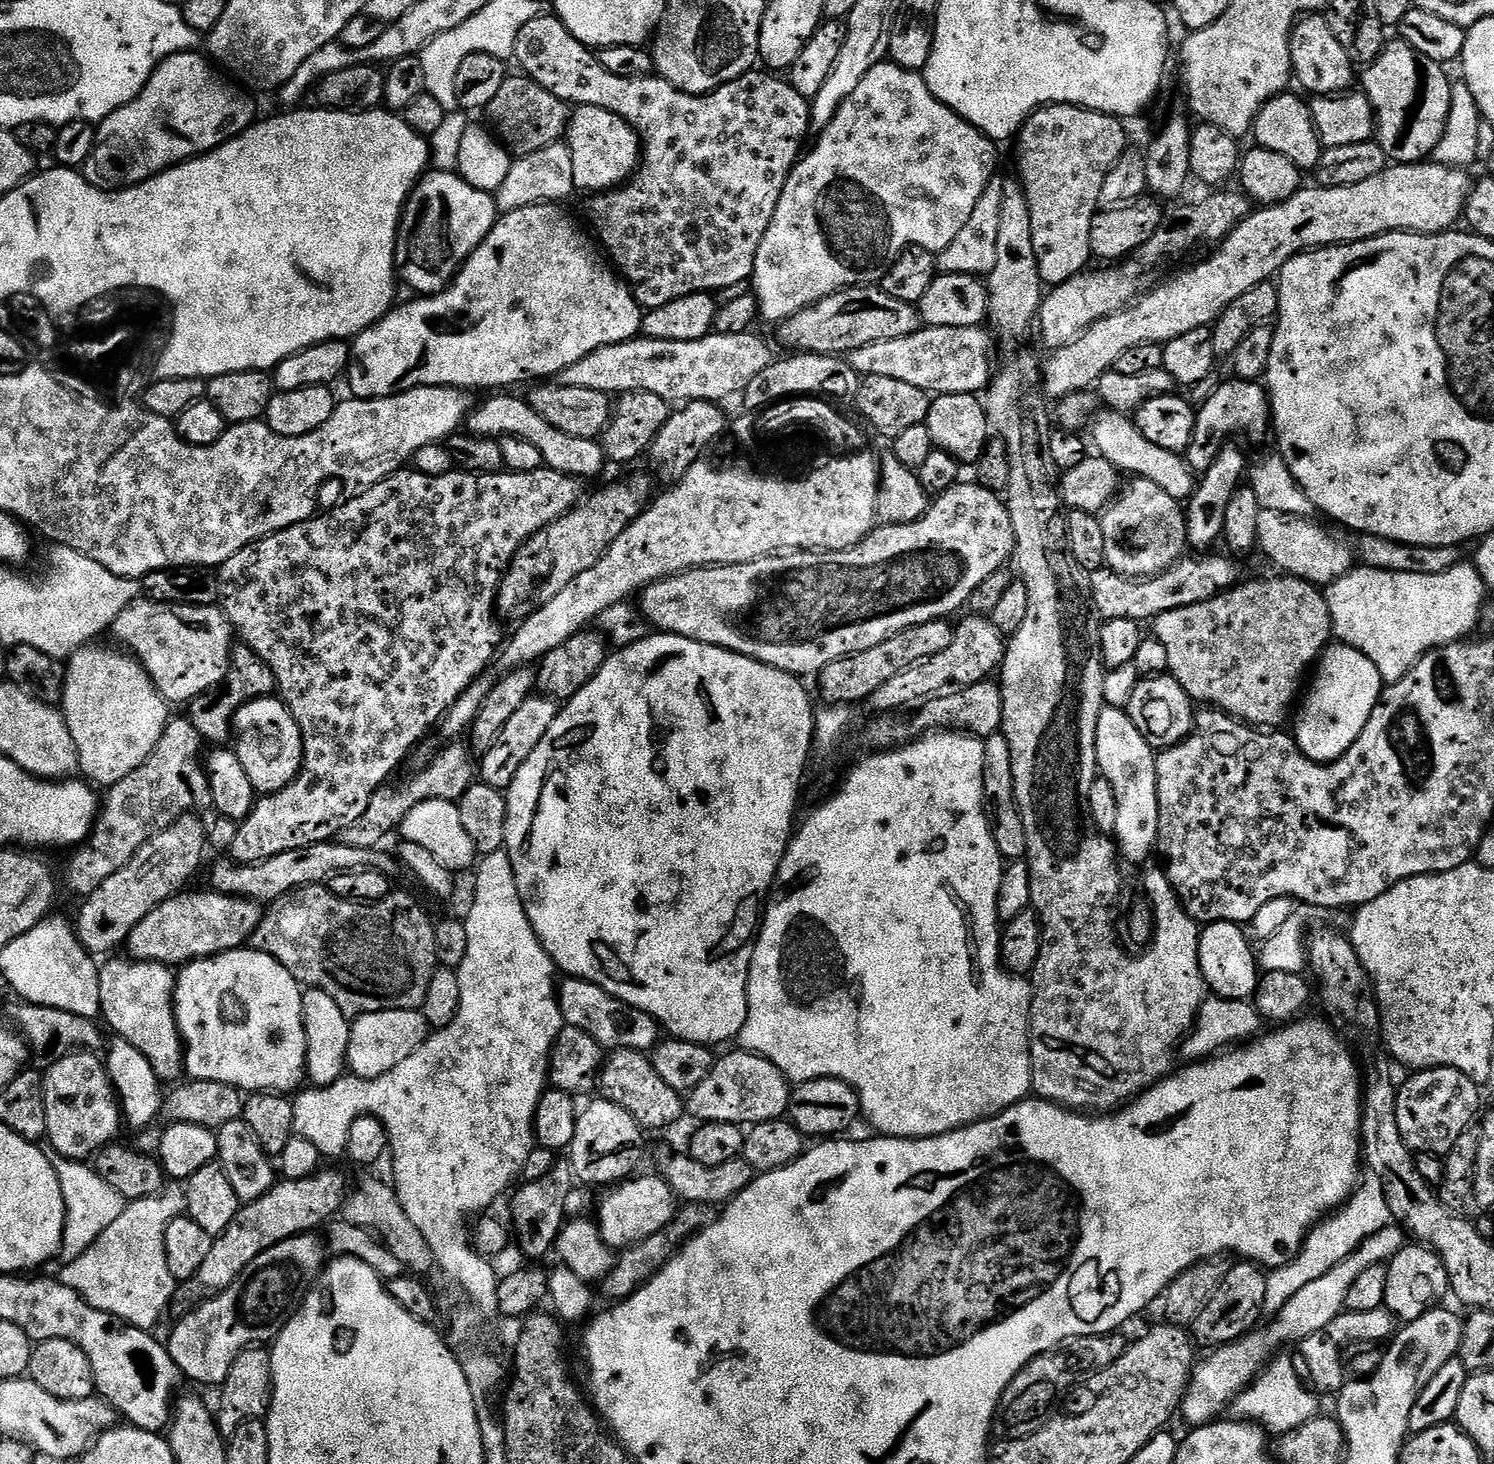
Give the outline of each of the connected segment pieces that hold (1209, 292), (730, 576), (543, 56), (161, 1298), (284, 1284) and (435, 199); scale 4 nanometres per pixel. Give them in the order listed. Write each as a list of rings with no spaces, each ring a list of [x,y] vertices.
[[[1421,162],[1419,164],[1397,164],[1384,169],[1382,174],[1374,174],[1374,178],[1366,178],[1366,182],[1358,182],[1358,186],[1338,186],[1337,188],[1321,188],[1319,186],[1301,187],[1299,192],[1295,192],[1284,204],[1269,204],[1267,206],[1257,207],[1242,223],[1234,229],[1224,240],[1224,243],[1215,249],[1216,252],[1209,260],[1204,260],[1201,264],[1193,266],[1189,272],[1184,272],[1181,276],[1173,278],[1169,284],[1164,284],[1161,288],[1156,288],[1153,292],[1146,296],[1141,295],[1139,299],[1123,308],[1120,312],[1115,312],[1112,316],[1100,320],[1092,326],[1090,330],[1086,330],[1074,342],[1070,342],[1070,346],[1055,349],[1051,353],[1052,356],[1042,364],[1042,392],[1048,396],[1053,396],[1056,402],[1064,399],[1064,397],[1074,394],[1075,392],[1087,392],[1093,386],[1099,384],[1100,379],[1107,372],[1113,371],[1118,362],[1118,358],[1122,358],[1122,354],[1126,354],[1126,350],[1130,350],[1134,346],[1142,346],[1143,344],[1159,344],[1161,346],[1171,342],[1174,338],[1182,338],[1182,334],[1190,334],[1190,330],[1198,330],[1199,328],[1207,328],[1215,324],[1216,320],[1222,313],[1228,309],[1238,298],[1242,298],[1242,294],[1246,294],[1246,290],[1254,290],[1254,286],[1259,284],[1267,284],[1286,266],[1286,262],[1290,258],[1300,255],[1302,252],[1314,252],[1317,248],[1332,248],[1336,244],[1353,244],[1354,242],[1362,242],[1369,240],[1375,236],[1385,236],[1388,232],[1422,232],[1425,234],[1435,234],[1437,232],[1447,232],[1457,227],[1456,223],[1461,223],[1464,215],[1464,207],[1468,201],[1468,195],[1472,192],[1473,181],[1468,180],[1469,173],[1459,168],[1447,168],[1444,164],[1435,162]]]
[[[961,482],[955,484],[950,490],[946,490],[942,495],[935,497],[928,505],[928,513],[924,515],[921,520],[916,520],[912,524],[885,524],[883,526],[873,527],[872,533],[868,535],[861,544],[857,544],[855,548],[847,548],[845,552],[802,552],[799,550],[793,551],[791,554],[777,554],[774,556],[765,556],[762,560],[755,560],[749,564],[725,564],[723,566],[717,566],[714,568],[692,568],[689,572],[679,572],[676,576],[668,576],[664,580],[654,582],[649,588],[644,589],[639,593],[638,603],[639,611],[642,613],[645,620],[653,629],[659,630],[664,634],[671,634],[673,636],[685,636],[691,640],[697,640],[703,644],[709,644],[710,646],[718,646],[719,648],[725,648],[731,652],[737,652],[743,656],[749,656],[751,660],[757,660],[759,664],[769,664],[774,666],[778,670],[783,672],[789,672],[792,676],[799,676],[801,678],[809,678],[808,676],[815,677],[823,668],[830,666],[830,662],[834,662],[838,658],[846,658],[847,656],[853,656],[858,654],[862,650],[870,650],[870,646],[878,646],[878,642],[886,642],[894,634],[898,634],[902,630],[910,630],[910,626],[918,626],[919,624],[925,624],[931,620],[943,620],[951,617],[951,612],[956,612],[961,607],[962,609],[967,605],[970,594],[974,594],[974,590],[978,590],[978,586],[982,586],[982,582],[986,582],[986,578],[990,578],[995,572],[1001,571],[1005,567],[1004,564],[1013,559],[1016,550],[1016,543],[1014,542],[1014,526],[1010,522],[1010,514],[1008,513],[1008,505],[997,493],[986,490],[981,484],[975,482]]]
[[[545,14],[534,18],[534,22],[526,22],[522,30],[518,32],[518,42],[514,60],[520,63],[519,71],[528,76],[538,86],[550,90],[554,98],[571,102],[576,106],[589,104],[598,106],[602,110],[610,110],[629,124],[636,132],[636,137],[642,145],[642,159],[634,175],[623,186],[609,190],[603,194],[596,194],[591,197],[588,204],[588,220],[592,223],[591,231],[596,231],[595,239],[602,245],[607,259],[618,269],[619,275],[623,277],[629,288],[632,289],[632,296],[641,309],[651,310],[658,306],[666,306],[678,298],[686,298],[699,292],[719,294],[724,287],[735,286],[743,280],[751,281],[754,262],[758,258],[758,246],[762,246],[762,238],[766,238],[766,230],[770,230],[770,222],[774,218],[774,210],[778,210],[778,202],[782,198],[782,190],[788,181],[788,175],[796,167],[797,160],[805,151],[804,139],[810,136],[812,127],[812,105],[787,79],[779,80],[779,75],[768,70],[753,70],[740,76],[734,82],[723,84],[721,88],[715,88],[702,96],[691,96],[688,92],[678,90],[670,82],[666,82],[655,74],[650,76],[635,76],[634,78],[618,78],[618,74],[610,74],[606,66],[602,66],[599,55],[587,44],[578,42],[570,30],[560,21],[555,14]]]
[[[172,1182],[165,1187],[163,1192],[160,1192],[157,1196],[151,1196],[150,1198],[142,1198],[141,1200],[134,1200],[125,1203],[122,1214],[118,1214],[118,1219],[114,1221],[111,1226],[106,1226],[106,1230],[102,1230],[102,1234],[94,1242],[94,1246],[90,1246],[86,1250],[86,1254],[82,1254],[82,1258],[74,1258],[74,1262],[64,1264],[61,1267],[61,1272],[58,1272],[58,1278],[66,1286],[70,1286],[70,1290],[74,1290],[80,1295],[91,1308],[97,1308],[102,1310],[106,1314],[114,1314],[118,1318],[122,1318],[128,1324],[132,1324],[135,1328],[141,1328],[144,1332],[152,1332],[155,1329],[155,1324],[159,1322],[164,1316],[164,1311],[170,1308],[176,1295],[176,1289],[178,1282],[170,1274],[170,1266],[166,1266],[166,1230],[170,1226],[172,1220],[178,1219],[178,1217],[185,1215],[186,1209],[184,1206],[184,1189],[179,1183]]]
[[[304,1233],[303,1236],[287,1239],[286,1242],[264,1251],[230,1287],[222,1290],[222,1294],[179,1317],[180,1321],[177,1322],[172,1337],[166,1340],[166,1347],[170,1358],[174,1358],[174,1362],[187,1379],[189,1376],[200,1384],[223,1385],[225,1378],[230,1374],[230,1366],[234,1366],[238,1354],[242,1354],[250,1347],[268,1346],[275,1341],[293,1313],[299,1311],[309,1289],[315,1284],[327,1263],[328,1254],[317,1238],[317,1235]]]
[[[429,171],[413,188],[404,207],[404,215],[400,217],[400,231],[396,238],[398,276],[403,283],[405,280],[416,291],[413,293],[420,296],[435,296],[437,292],[443,292],[455,280],[472,252],[488,237],[498,219],[493,197],[470,187],[463,176],[452,172]]]

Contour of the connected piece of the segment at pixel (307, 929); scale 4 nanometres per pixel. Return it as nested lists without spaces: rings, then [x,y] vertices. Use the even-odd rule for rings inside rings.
[[[311,884],[286,894],[281,900],[273,900],[260,917],[260,925],[254,930],[250,944],[257,952],[270,954],[305,989],[326,990],[342,1014],[350,1018],[362,1014],[374,1014],[382,1010],[423,1009],[426,989],[438,967],[435,948],[436,924],[428,912],[412,896],[393,890],[386,898],[372,904],[360,904],[357,900],[343,900],[332,893],[331,887]]]

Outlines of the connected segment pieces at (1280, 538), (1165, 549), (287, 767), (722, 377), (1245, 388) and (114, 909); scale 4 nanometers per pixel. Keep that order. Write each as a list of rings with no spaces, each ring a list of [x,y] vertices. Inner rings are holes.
[[[1261,508],[1256,542],[1259,551],[1264,551],[1265,558],[1276,567],[1276,570],[1289,576],[1297,576],[1300,580],[1308,580],[1317,586],[1327,586],[1342,578],[1347,572],[1352,571],[1354,552],[1349,545],[1347,548],[1342,541],[1335,540],[1330,533],[1323,532],[1318,525],[1311,524],[1312,522],[1311,519],[1301,516],[1287,516],[1286,514],[1278,514],[1276,510]]]
[[[1129,479],[1100,516],[1102,534],[1106,537],[1105,565],[1131,580],[1162,575],[1182,559],[1189,547],[1187,521],[1181,501],[1170,498],[1166,490],[1154,486],[1149,480]]]
[[[263,696],[242,706],[238,716],[239,719],[234,724],[238,733],[234,751],[242,762],[254,790],[260,796],[269,796],[293,784],[304,764],[304,740],[300,736],[298,722],[292,717],[284,701],[272,696]]]
[[[749,330],[742,334],[711,334],[694,342],[670,342],[637,338],[611,344],[574,362],[560,373],[558,380],[582,390],[602,390],[609,394],[649,392],[669,402],[710,400],[724,402],[727,396],[739,397],[745,388],[774,363],[773,345]]]
[[[1235,378],[1229,379],[1229,384],[1224,384],[1221,386],[1221,388],[1216,388],[1212,392],[1212,397],[1209,398],[1208,401],[1205,402],[1204,405],[1199,405],[1197,414],[1196,414],[1196,425],[1194,426],[1194,434],[1192,435],[1192,438],[1190,440],[1190,446],[1188,447],[1187,453],[1186,453],[1186,459],[1188,462],[1189,468],[1192,469],[1193,473],[1196,474],[1202,474],[1206,470],[1210,470],[1210,466],[1214,462],[1214,458],[1217,456],[1217,454],[1220,452],[1221,448],[1225,447],[1229,443],[1228,440],[1231,438],[1231,436],[1264,436],[1267,434],[1269,435],[1270,432],[1270,421],[1272,419],[1272,406],[1268,398],[1268,390],[1267,387],[1263,383],[1254,381],[1254,380],[1238,380]]]
[[[189,814],[178,818],[166,830],[155,835],[146,846],[142,846],[127,866],[118,870],[113,877],[106,878],[94,894],[83,899],[81,904],[84,905],[81,906],[80,913],[74,916],[74,927],[84,948],[91,952],[93,957],[101,958],[100,956],[104,955],[107,957],[109,954],[115,953],[115,948],[119,944],[121,947],[127,941],[134,926],[138,926],[138,922],[142,922],[142,918],[146,918],[146,914],[150,914],[150,910],[154,910],[170,897],[180,895],[189,887],[188,879],[199,870],[200,863],[204,860],[204,852],[206,853],[208,848],[205,821],[200,821],[196,816],[199,815]]]

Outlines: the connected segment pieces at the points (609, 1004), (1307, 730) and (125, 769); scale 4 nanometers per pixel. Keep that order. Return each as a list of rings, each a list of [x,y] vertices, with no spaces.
[[[564,978],[559,981],[558,995],[565,1025],[581,1028],[605,1050],[629,1048],[635,1052],[651,1053],[658,1043],[656,1020],[642,1010],[614,998],[602,986],[594,986],[585,980]]]
[[[1339,642],[1325,648],[1323,656],[1315,665],[1311,680],[1312,689],[1309,690],[1308,697],[1306,697],[1307,692],[1303,697],[1303,700],[1305,699],[1304,705],[1302,705],[1303,700],[1299,705],[1299,708],[1301,707],[1300,717],[1296,720],[1294,739],[1305,756],[1315,760],[1317,764],[1326,764],[1340,756],[1345,756],[1354,746],[1354,742],[1362,734],[1366,722],[1370,722],[1370,714],[1376,709],[1376,704],[1380,700],[1380,693],[1384,691],[1386,685],[1378,674],[1378,666],[1374,666],[1374,662],[1370,662],[1370,658],[1366,658],[1366,654],[1354,650],[1348,644]]]
[[[96,647],[79,648],[67,661],[62,711],[66,726],[70,730],[70,738],[74,738],[74,746],[80,755],[83,779],[107,790],[113,784],[122,782],[126,774],[134,774],[134,770],[138,770],[138,766],[142,766],[142,762],[150,758],[168,725],[170,705],[152,684],[152,679],[139,660],[119,651],[107,652],[104,648]]]

